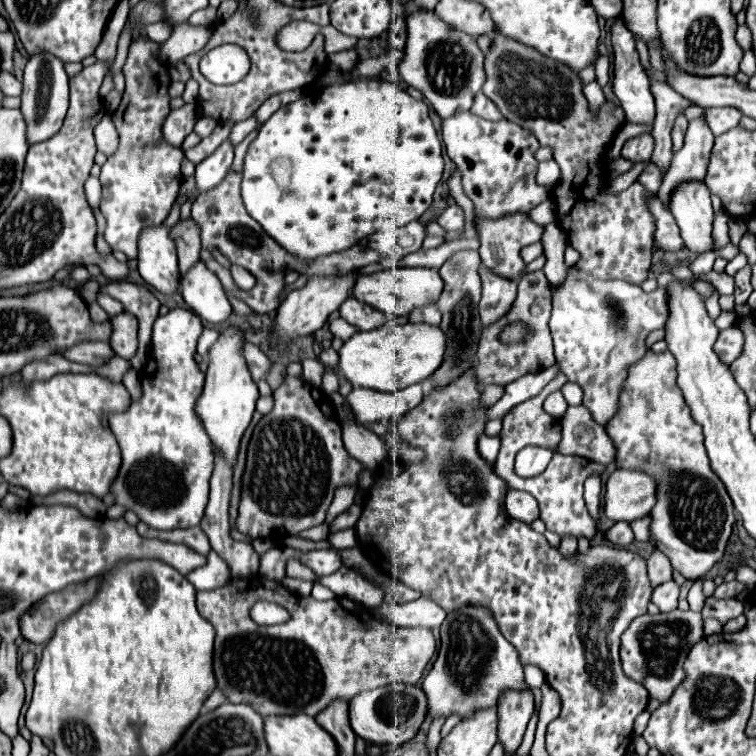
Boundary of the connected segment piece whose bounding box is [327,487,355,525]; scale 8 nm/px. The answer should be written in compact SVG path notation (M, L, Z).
M347 487L347 489L339 489L339 493L335 493L335 499L327 511L327 523L331 525L335 521L337 515L345 513L351 505L353 505L353 497L355 497L355 489Z

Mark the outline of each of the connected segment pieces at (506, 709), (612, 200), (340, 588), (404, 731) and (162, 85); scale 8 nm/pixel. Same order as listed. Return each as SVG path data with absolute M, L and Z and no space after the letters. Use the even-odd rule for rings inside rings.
M505 693L499 701L499 743L505 755L513 755L523 741L525 727L535 711L533 693Z
M495 29L493 43L489 51L485 53L485 73L487 81L483 85L483 93L499 107L501 115L517 123L523 129L529 129L541 147L551 147L553 159L559 163L561 179L551 191L551 199L555 203L557 213L557 225L567 233L569 245L579 251L579 261L575 263L575 269L581 269L589 275L595 275L599 279L621 279L633 285L641 285L651 267L651 253L653 253L653 235L657 229L657 221L649 209L649 201L655 197L649 189L643 189L639 181L635 181L629 189L617 195L607 193L607 169L605 169L605 151L609 149L611 141L615 139L615 133L621 131L625 125L625 113L619 105L613 105L611 101L605 101L599 111L591 111L587 97L583 95L583 81L577 71L573 71L569 65L555 61L551 57L545 57L533 47L527 47L511 37L505 37L499 29Z
M349 567L339 569L339 573L333 573L329 577L317 577L315 583L325 585L335 595L343 595L347 599L353 599L369 609L383 605L383 589L367 583L359 573L355 573Z
M385 685L371 691L363 691L349 701L349 721L353 731L375 745L403 745L415 737L421 723L425 721L425 697L417 685Z
M141 37L129 47L129 57L123 67L127 87L121 105L113 113L113 123L119 131L119 149L107 157L99 175L103 185L99 209L107 219L105 241L113 251L123 251L129 259L137 257L139 229L161 225L167 219L183 183L183 151L169 145L161 133L161 125L171 111L167 93L171 79L167 65L157 59L157 49L157 43Z

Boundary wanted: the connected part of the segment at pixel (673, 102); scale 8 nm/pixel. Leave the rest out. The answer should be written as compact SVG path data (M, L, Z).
M651 79L651 93L655 97L655 107L657 107L655 125L653 125L653 131L651 131L651 135L655 139L655 151L653 151L651 161L657 167L667 169L671 159L673 159L673 153L671 153L671 129L673 129L675 119L679 117L679 113L683 113L691 105L691 101L681 97L665 81Z

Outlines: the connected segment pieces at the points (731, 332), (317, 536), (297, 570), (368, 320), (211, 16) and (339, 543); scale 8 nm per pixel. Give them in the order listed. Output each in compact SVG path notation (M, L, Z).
M733 325L733 327L719 333L719 339L715 343L715 351L719 353L721 361L733 363L741 355L743 345L745 345L743 333L741 333L741 329L737 325Z
M327 523L317 525L315 529L307 529L307 533L299 533L299 535L305 539L311 539L311 541L323 541L329 535L329 525Z
M297 559L287 561L287 575L307 579L307 581L315 581L315 573L309 567L305 567L301 561L297 561Z
M347 297L341 307L339 307L339 315L349 321L351 325L359 327L361 331L371 331L377 329L379 325L385 323L385 315L375 311L371 305L357 301L355 297Z
M205 7L205 9L199 9L195 11L191 17L189 17L189 25L213 25L215 23L215 9L213 7Z
M349 528L344 531L338 531L331 533L328 537L328 541L335 549L351 548L351 542L357 542L357 535L355 535L355 529Z

